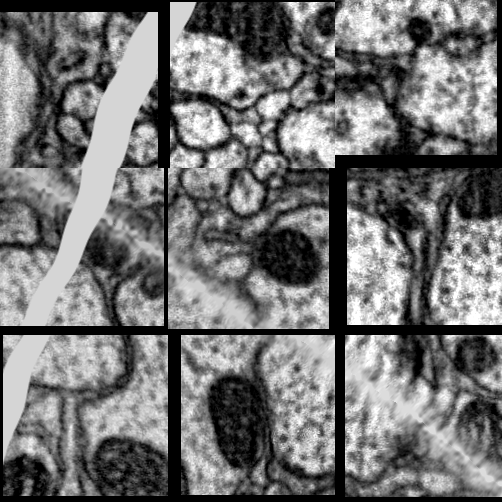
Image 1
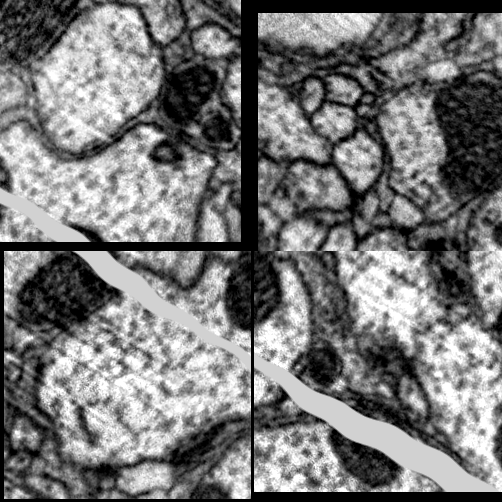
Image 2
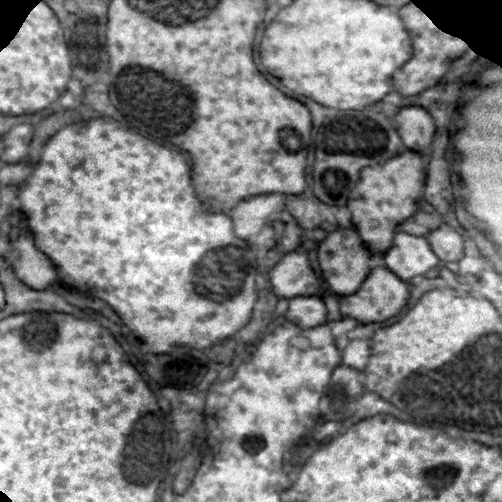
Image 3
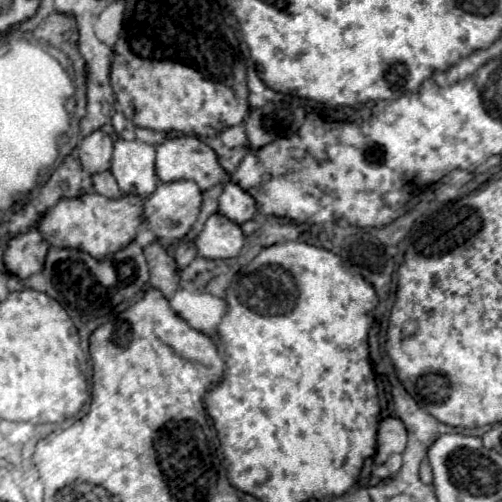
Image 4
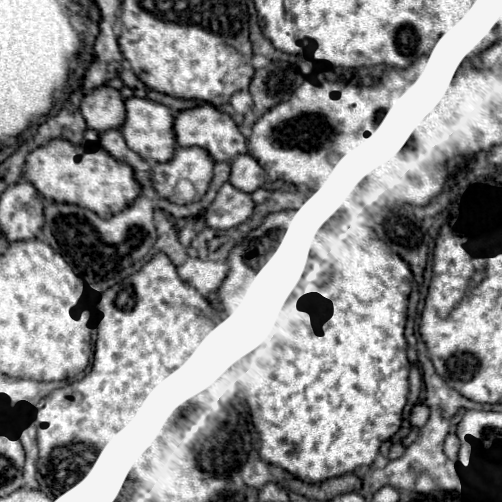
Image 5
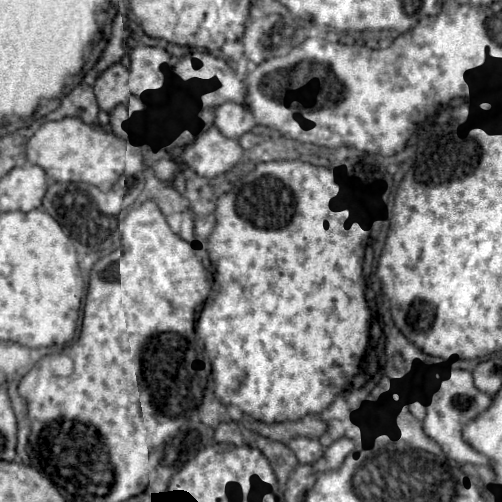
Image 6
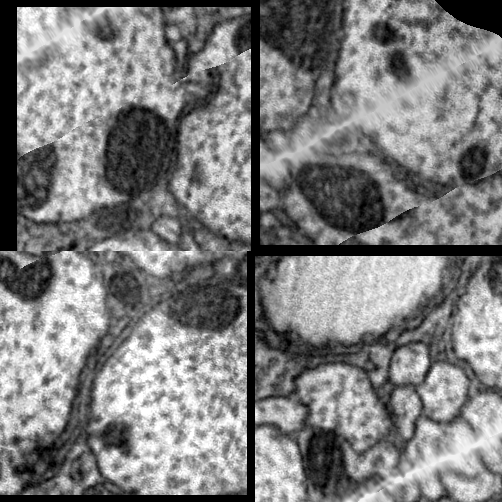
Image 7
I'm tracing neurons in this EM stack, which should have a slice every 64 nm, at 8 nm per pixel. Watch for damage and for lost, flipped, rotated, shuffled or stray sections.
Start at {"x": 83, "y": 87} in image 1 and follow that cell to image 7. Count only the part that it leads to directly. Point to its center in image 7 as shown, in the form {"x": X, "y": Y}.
{"x": 410, "y": 364}

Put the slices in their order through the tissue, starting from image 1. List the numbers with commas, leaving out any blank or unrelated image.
1, 2, 3, 4, 5, 6, 7

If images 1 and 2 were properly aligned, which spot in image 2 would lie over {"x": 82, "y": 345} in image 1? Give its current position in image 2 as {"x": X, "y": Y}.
{"x": 84, "y": 105}

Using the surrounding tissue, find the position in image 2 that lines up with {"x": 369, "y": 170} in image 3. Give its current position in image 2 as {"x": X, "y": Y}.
{"x": 224, "y": 99}

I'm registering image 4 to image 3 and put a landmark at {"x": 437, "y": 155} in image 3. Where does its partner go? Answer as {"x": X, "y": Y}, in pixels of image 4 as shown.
{"x": 35, "y": 211}

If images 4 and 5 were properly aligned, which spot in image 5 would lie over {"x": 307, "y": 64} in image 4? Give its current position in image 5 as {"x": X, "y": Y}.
{"x": 311, "y": 22}

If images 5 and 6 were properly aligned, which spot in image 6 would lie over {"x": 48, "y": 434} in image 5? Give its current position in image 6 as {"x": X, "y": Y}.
{"x": 39, "y": 404}

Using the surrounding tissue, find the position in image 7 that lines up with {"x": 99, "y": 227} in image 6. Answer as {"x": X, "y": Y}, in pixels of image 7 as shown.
{"x": 339, "y": 482}

